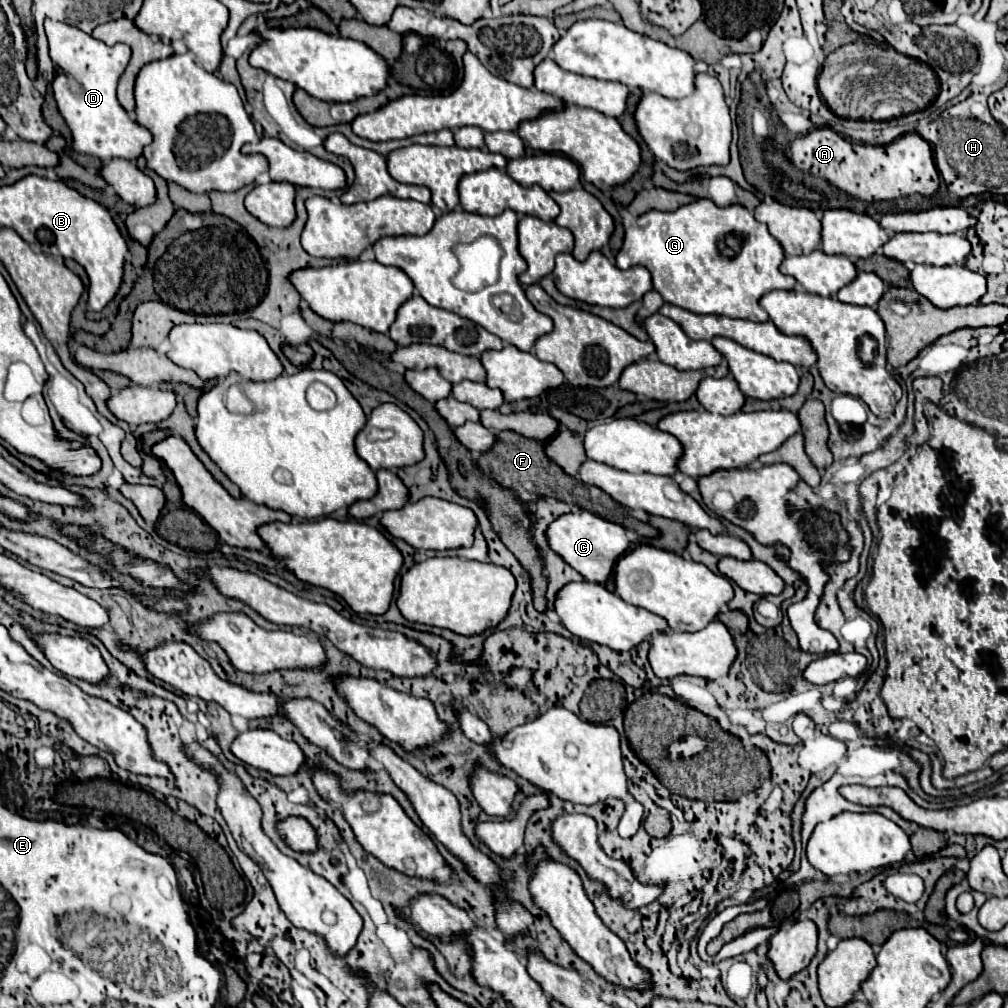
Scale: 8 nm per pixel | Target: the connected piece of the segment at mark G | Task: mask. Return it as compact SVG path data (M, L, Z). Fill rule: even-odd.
M696 199L676 211L648 211L640 215L624 233L616 267L646 267L662 299L692 313L768 321L768 313L758 305L758 299L772 289L792 289L796 283L778 271L782 259L780 243L746 207L718 207L712 199ZM728 233L742 237L740 251L734 257L726 257L718 249L718 241Z

